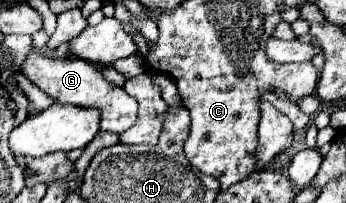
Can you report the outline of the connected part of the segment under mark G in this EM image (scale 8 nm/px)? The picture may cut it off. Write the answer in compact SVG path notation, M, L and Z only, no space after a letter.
M36 49L28 55L28 59L22 65L22 73L38 85L44 93L48 93L54 101L60 103L72 103L72 105L86 105L86 107L98 107L100 109L100 129L120 135L128 127L134 125L138 115L138 101L130 97L122 87L110 83L104 79L102 71L88 61L82 59L68 59L68 57L42 57Z

